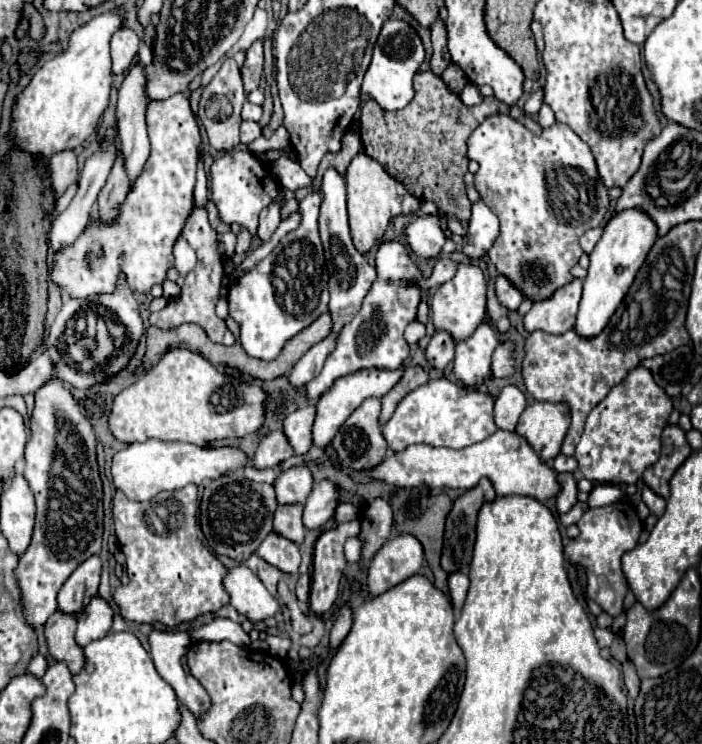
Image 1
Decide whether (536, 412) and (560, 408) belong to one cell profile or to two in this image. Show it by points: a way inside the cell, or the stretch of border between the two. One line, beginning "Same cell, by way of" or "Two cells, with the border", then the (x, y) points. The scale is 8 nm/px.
Same cell, by way of (556, 409)

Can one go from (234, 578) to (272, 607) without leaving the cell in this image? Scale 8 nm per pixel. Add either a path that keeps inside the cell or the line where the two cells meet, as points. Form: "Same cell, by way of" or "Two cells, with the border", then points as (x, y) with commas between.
Same cell, by way of (256, 588)

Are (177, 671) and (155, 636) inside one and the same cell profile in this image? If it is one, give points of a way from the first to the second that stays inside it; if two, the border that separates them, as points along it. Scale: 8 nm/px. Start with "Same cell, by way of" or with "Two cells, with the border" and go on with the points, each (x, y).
Same cell, by way of (167, 654)

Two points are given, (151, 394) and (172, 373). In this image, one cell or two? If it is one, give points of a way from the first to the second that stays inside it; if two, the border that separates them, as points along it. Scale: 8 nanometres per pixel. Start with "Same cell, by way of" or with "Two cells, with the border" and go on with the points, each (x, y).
Same cell, by way of (162, 385)

